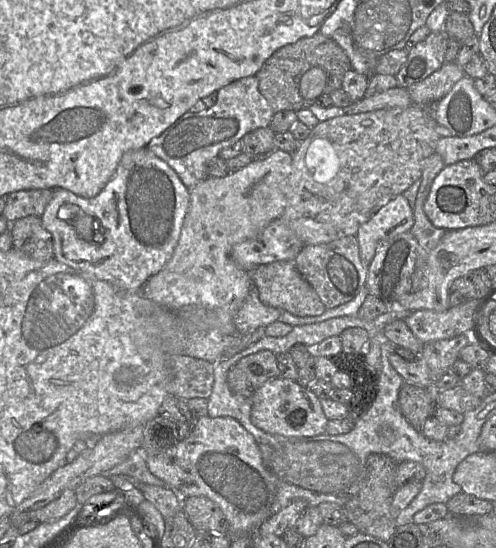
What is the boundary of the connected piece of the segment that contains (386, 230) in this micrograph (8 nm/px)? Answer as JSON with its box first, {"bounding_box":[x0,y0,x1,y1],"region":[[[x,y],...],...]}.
{"bounding_box":[356,194,413,267],"region":[[[403,194],[397,195],[359,227],[356,238],[362,263],[368,267],[381,240],[410,231],[413,224],[412,208]]]}

